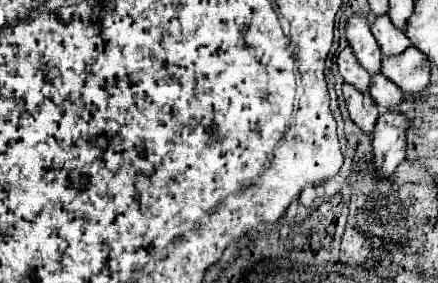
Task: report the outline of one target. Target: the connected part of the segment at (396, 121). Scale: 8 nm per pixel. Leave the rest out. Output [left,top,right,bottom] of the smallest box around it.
[373,110,409,176]

